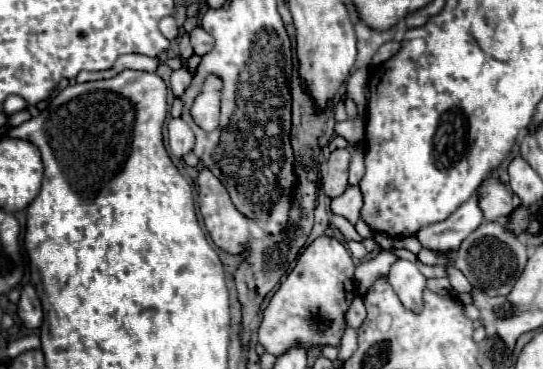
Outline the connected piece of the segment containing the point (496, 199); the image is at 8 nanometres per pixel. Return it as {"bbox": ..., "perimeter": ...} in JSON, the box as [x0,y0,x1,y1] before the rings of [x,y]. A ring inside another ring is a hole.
{"bbox":[475,174,513,220],"perimeter":[[[495,174],[485,178],[475,194],[477,194],[479,208],[481,208],[483,216],[485,216],[485,220],[507,218],[513,212],[511,194]]]}

